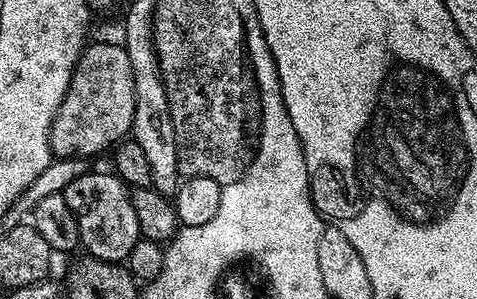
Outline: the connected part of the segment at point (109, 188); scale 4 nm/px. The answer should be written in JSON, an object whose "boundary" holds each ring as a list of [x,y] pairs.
{"boundary":[[[93,171],[76,177],[76,181],[66,187],[68,209],[72,209],[76,217],[78,238],[81,246],[86,246],[85,254],[106,263],[122,263],[129,260],[132,245],[140,238],[136,209],[130,200],[131,188],[114,173],[105,175],[102,171]]]}

